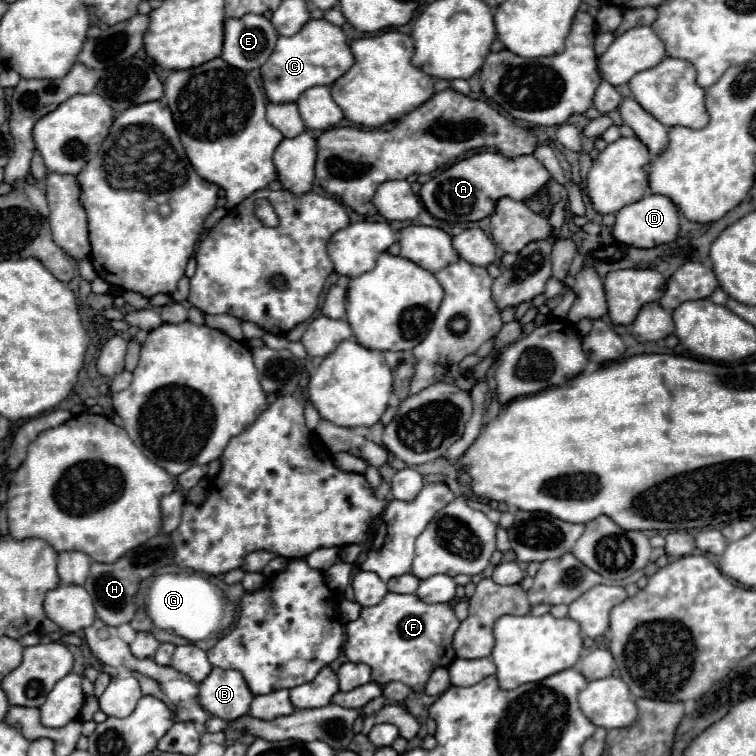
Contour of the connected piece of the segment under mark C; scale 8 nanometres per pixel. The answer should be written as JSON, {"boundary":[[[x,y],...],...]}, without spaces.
{"boundary":[[[310,20],[302,32],[294,36],[280,36],[274,52],[260,68],[262,86],[270,102],[296,102],[300,94],[312,86],[332,86],[354,64],[350,42],[340,26],[328,20]]]}

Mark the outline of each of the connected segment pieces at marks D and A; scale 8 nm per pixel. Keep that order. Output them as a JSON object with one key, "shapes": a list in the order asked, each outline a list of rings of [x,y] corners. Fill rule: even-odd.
{"shapes":[[[[648,194],[648,196],[640,198],[638,202],[624,206],[616,214],[612,234],[622,244],[628,244],[634,248],[654,248],[658,244],[672,242],[678,236],[678,224],[680,224],[680,218],[678,218],[678,210],[676,210],[674,202],[668,196]]],[[[480,152],[456,162],[436,178],[422,184],[420,200],[434,218],[462,224],[490,216],[494,212],[496,200],[502,196],[526,202],[532,196],[540,194],[548,182],[550,182],[550,172],[534,156],[504,158],[498,156],[496,152]]]]}

